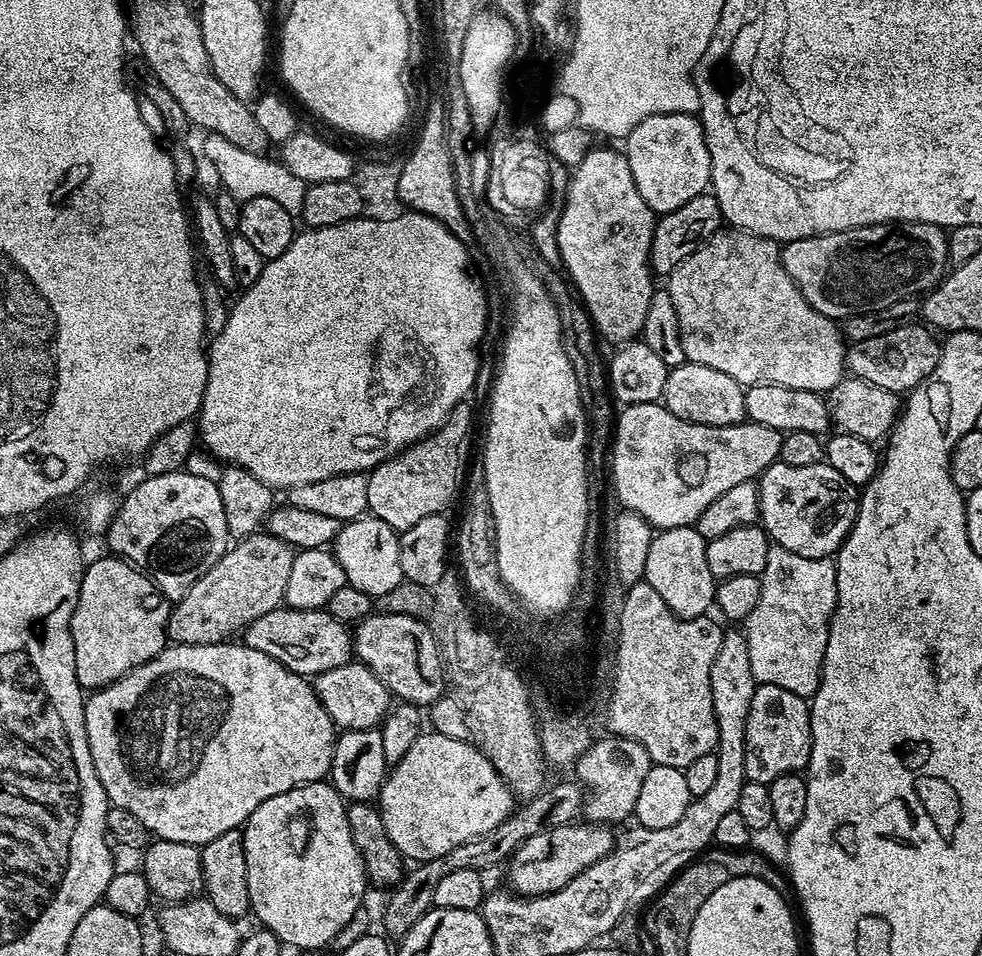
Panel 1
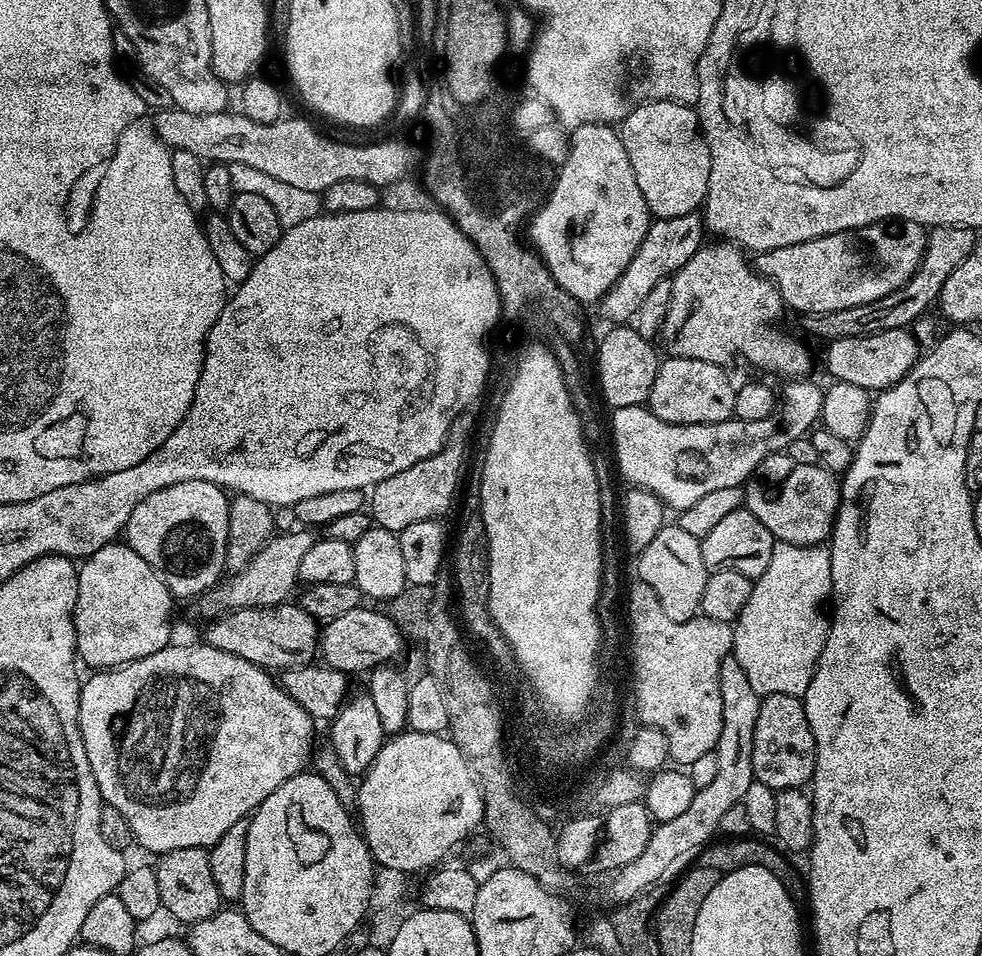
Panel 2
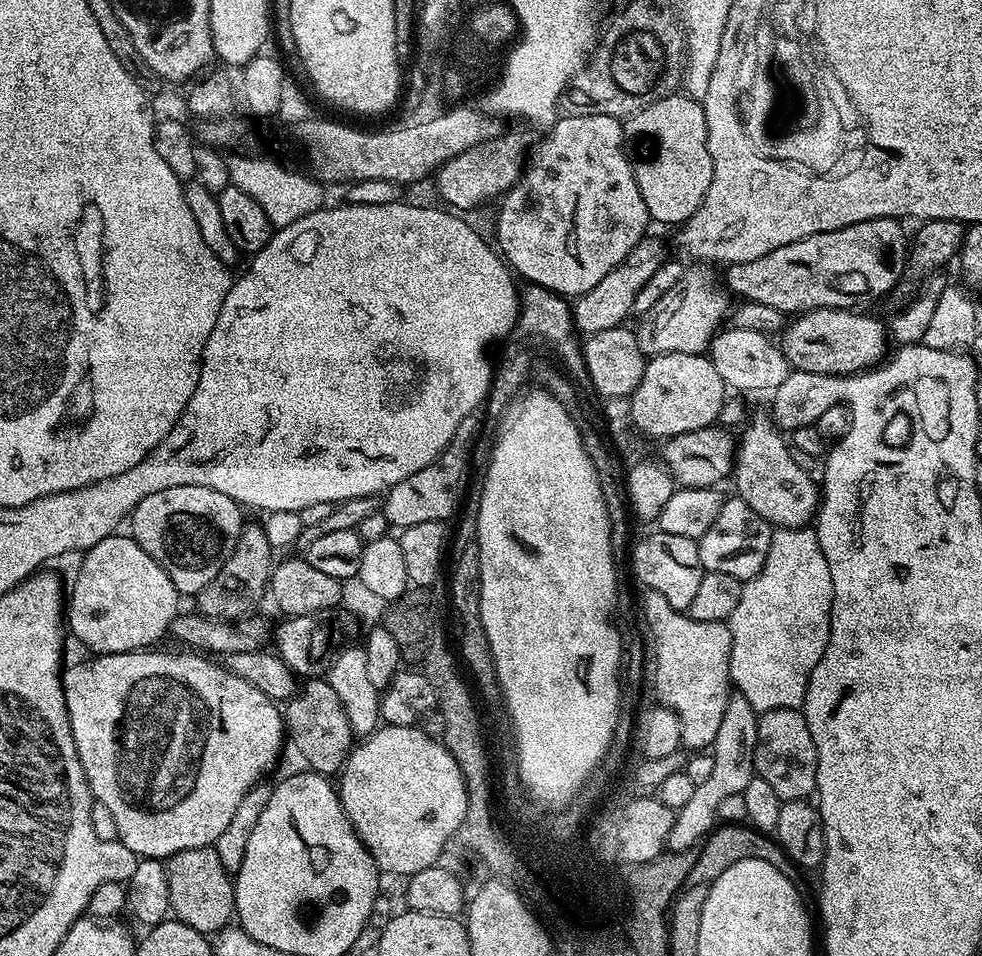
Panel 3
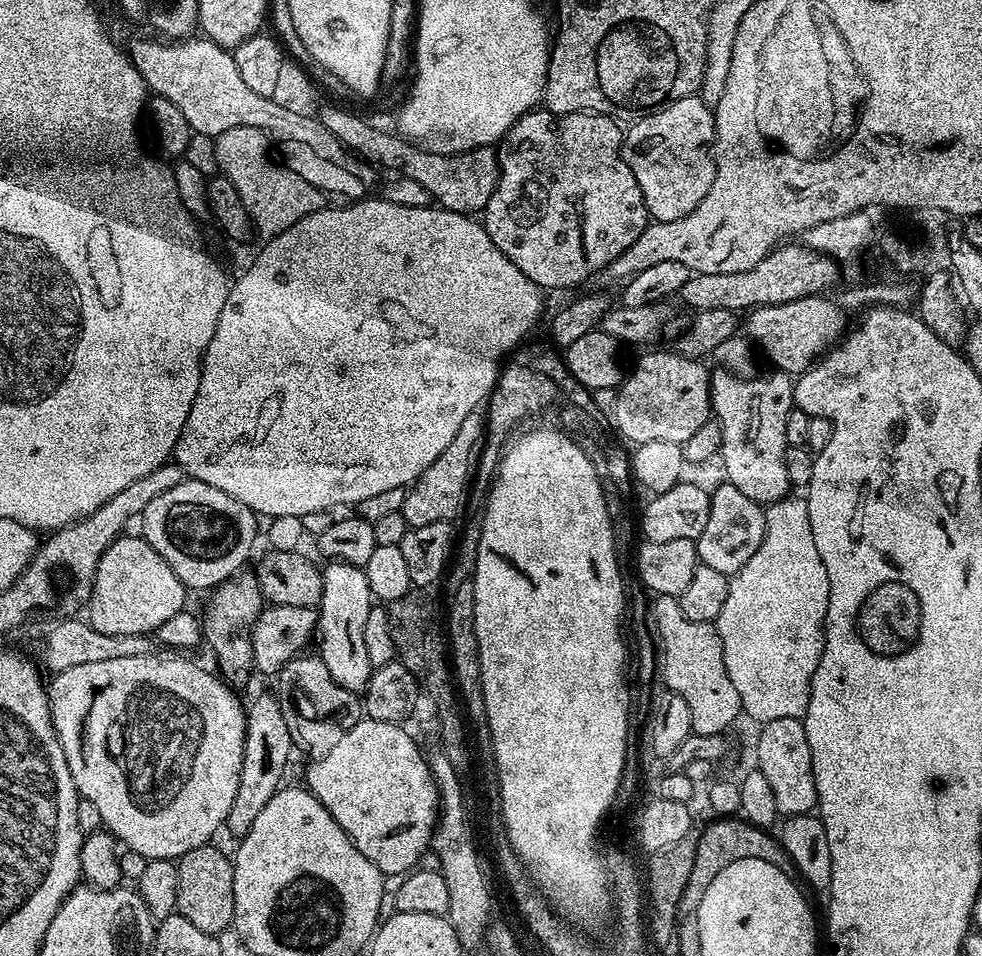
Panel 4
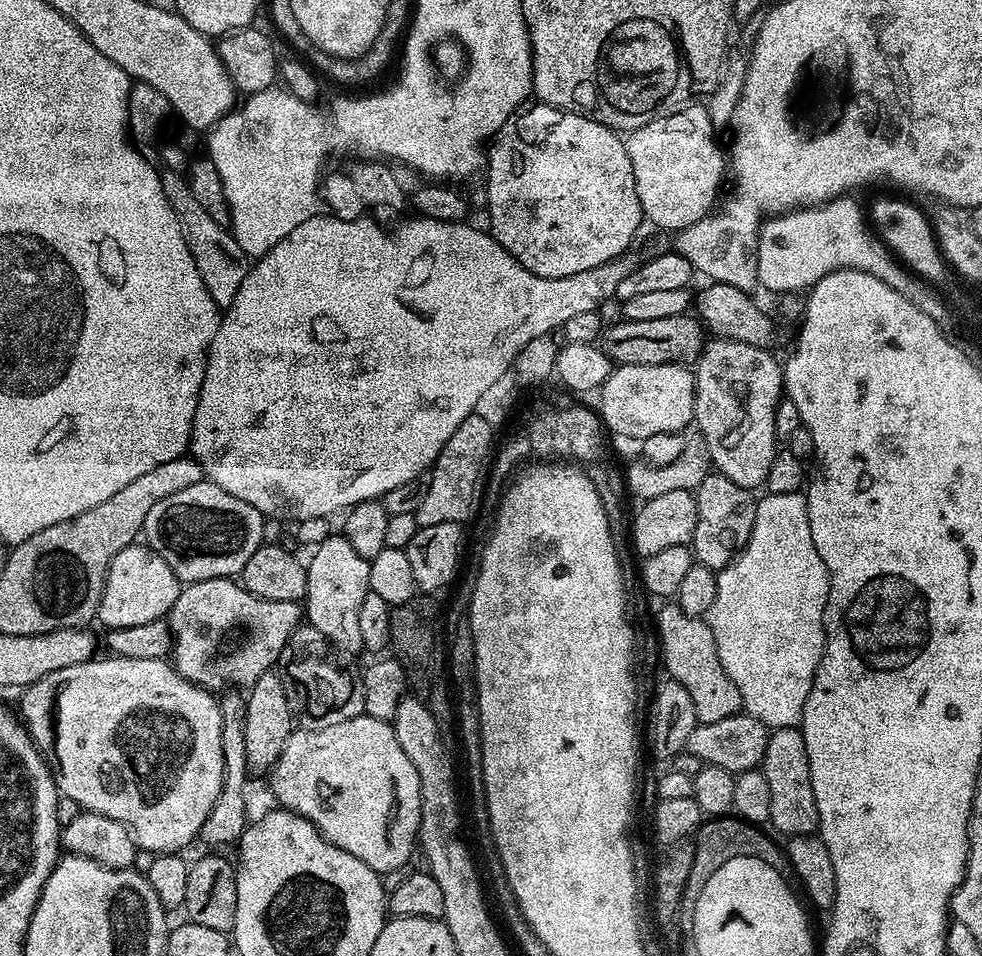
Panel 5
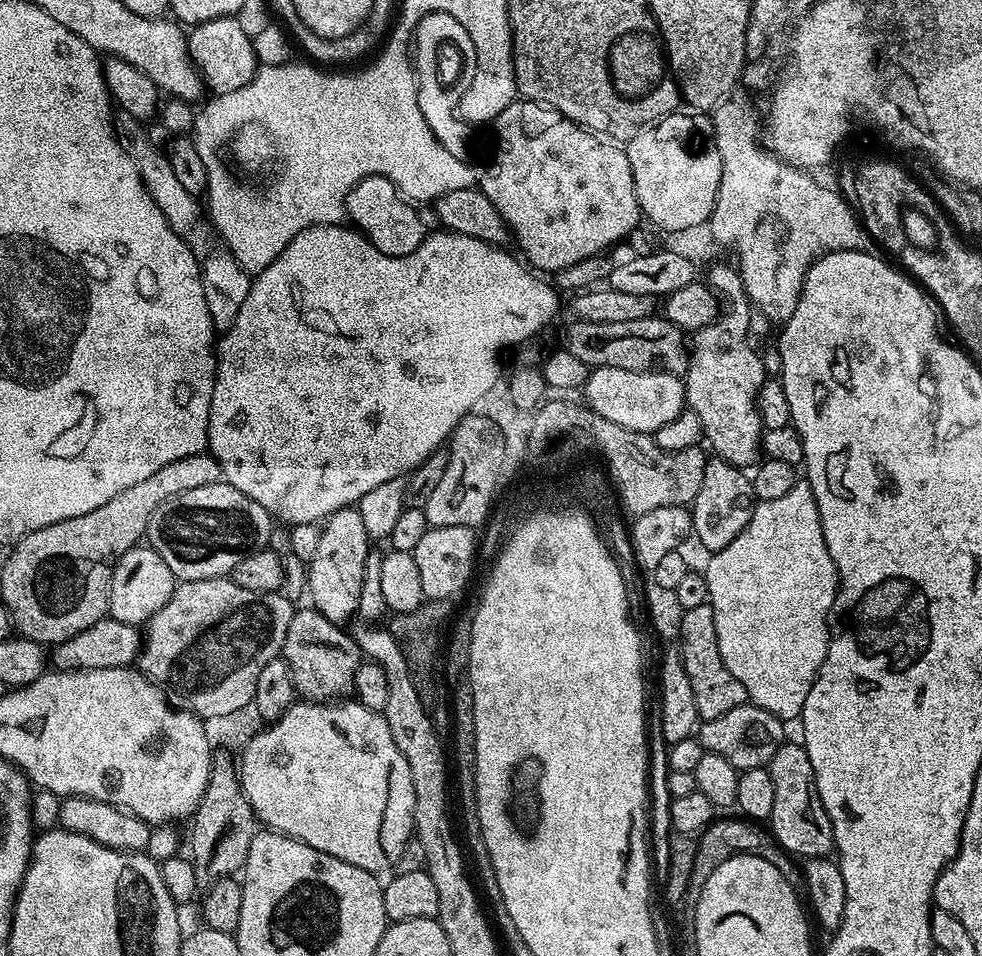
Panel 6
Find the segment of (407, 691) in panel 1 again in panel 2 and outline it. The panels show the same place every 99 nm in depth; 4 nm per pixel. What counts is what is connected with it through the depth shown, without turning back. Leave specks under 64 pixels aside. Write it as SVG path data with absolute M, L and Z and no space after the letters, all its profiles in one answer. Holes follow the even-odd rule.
M361 606L342 614L339 618L327 621L320 633L319 655L329 668L337 668L345 674L361 672L367 674L381 664L395 661L395 656L406 647L406 638L398 626L388 617L387 611L375 612L372 608Z

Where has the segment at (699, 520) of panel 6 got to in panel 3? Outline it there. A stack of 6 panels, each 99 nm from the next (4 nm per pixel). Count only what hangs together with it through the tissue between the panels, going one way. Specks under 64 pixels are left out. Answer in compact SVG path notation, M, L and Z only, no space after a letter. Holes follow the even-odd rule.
M735 494L729 495L722 510L718 510L718 518L714 518L710 530L706 530L706 534L699 538L698 558L705 572L730 574L730 578L738 578L742 582L752 580L766 562L773 531L773 525L754 514L744 499Z

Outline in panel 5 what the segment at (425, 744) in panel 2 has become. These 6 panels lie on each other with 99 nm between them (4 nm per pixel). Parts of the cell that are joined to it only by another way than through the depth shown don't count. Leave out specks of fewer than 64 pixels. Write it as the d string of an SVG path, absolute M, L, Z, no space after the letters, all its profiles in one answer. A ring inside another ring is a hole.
M362 715L331 724L325 728L309 730L304 726L297 727L286 738L286 746L282 746L280 756L276 759L276 765L271 770L270 779L272 779L272 792L276 795L276 800L280 803L277 805L281 809L297 812L302 818L309 820L329 842L346 850L346 854L354 854L354 858L362 858L362 862L366 862L366 866L370 866L370 870L383 874L395 870L398 866L413 859L412 851L414 853L417 851L420 835L420 807L422 806L420 779L418 778L418 770L414 770L414 762L410 762L410 758L406 758L402 746L398 746L398 738L389 721Z

